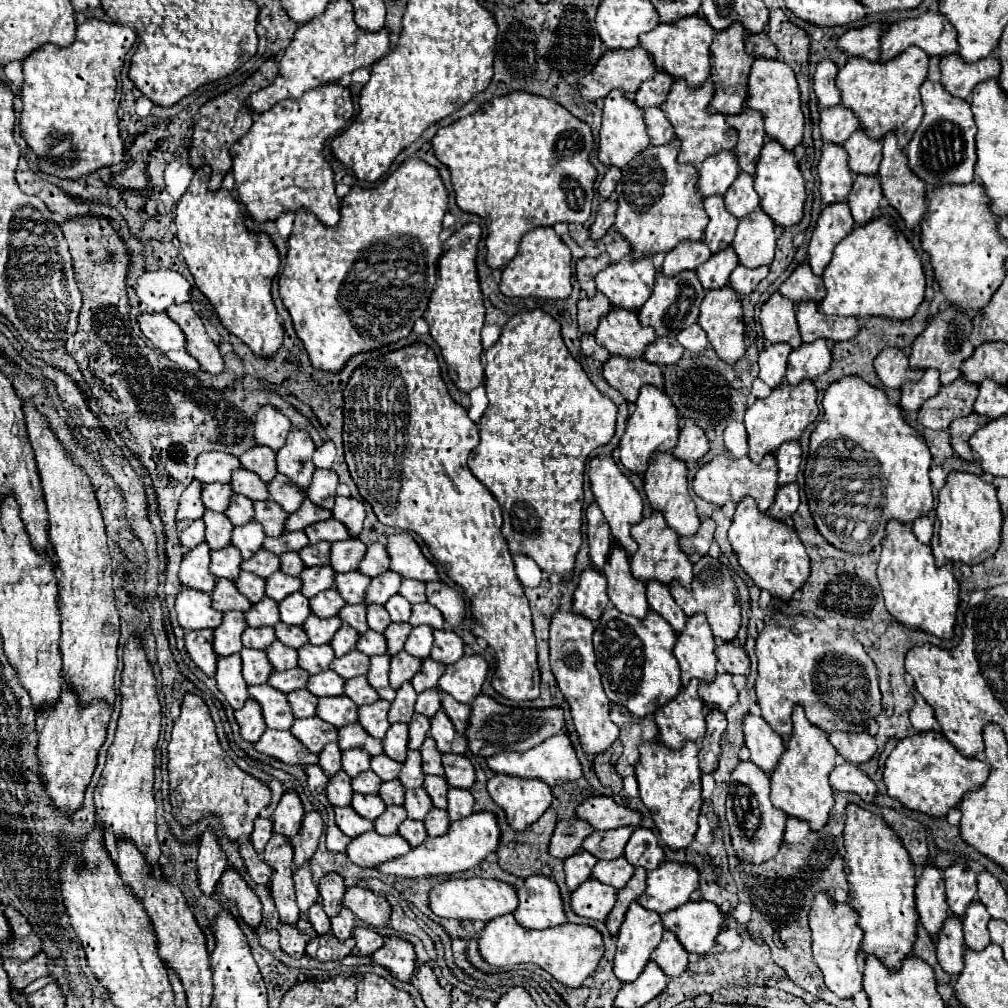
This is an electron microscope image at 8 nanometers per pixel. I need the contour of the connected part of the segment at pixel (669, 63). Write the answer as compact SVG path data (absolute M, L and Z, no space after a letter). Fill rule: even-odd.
M687 17L675 23L661 23L653 31L643 33L639 39L639 45L645 51L649 51L655 67L669 73L675 79L685 79L687 87L695 89L695 87L701 87L709 79L709 69L711 69L709 45L713 41L713 35L715 31L711 29L711 25L707 25L703 17Z

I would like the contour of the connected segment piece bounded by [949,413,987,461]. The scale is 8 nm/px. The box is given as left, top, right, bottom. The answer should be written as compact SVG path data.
M971 413L967 417L955 419L949 427L949 435L951 435L951 447L955 451L957 457L961 457L963 461L973 461L973 451L969 447L969 437L987 423L985 417Z

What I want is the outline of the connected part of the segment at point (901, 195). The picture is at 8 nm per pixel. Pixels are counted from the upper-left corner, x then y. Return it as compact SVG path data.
M887 135L883 139L883 159L877 171L881 179L883 195L889 205L899 213L907 229L913 229L927 211L925 185L907 167L905 153L897 147L897 137Z

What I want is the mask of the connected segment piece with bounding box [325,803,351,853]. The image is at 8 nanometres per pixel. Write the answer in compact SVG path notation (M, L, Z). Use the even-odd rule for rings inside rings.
M327 803L325 809L327 809L327 849L329 849L329 851L341 851L341 853L343 853L345 847L347 847L347 843L351 841L351 837L343 835L343 833L339 831L339 827L335 827L333 807Z

